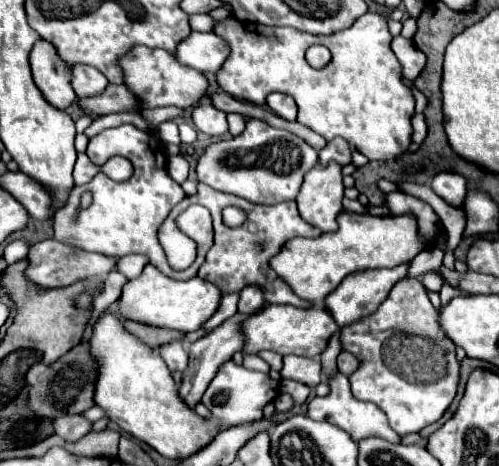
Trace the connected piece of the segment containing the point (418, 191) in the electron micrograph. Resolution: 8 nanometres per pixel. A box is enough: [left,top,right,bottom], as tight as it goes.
[398,183,466,269]

